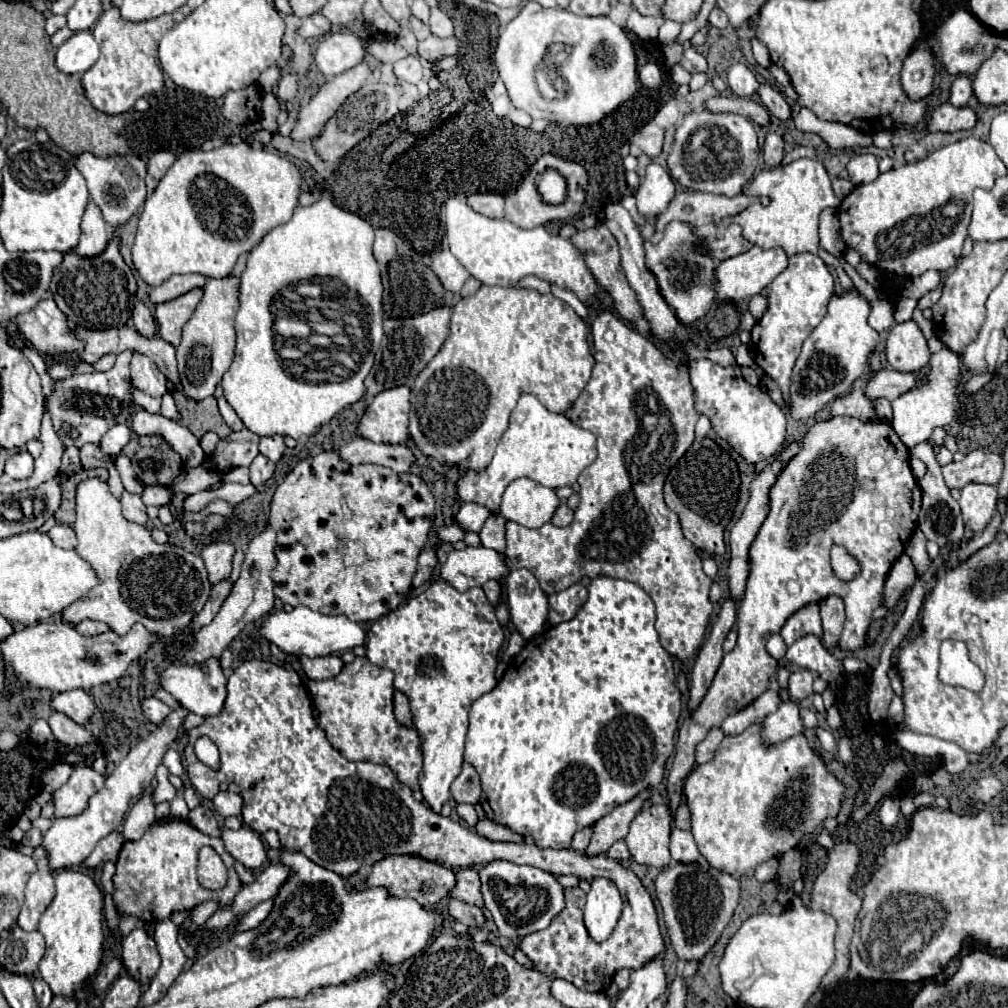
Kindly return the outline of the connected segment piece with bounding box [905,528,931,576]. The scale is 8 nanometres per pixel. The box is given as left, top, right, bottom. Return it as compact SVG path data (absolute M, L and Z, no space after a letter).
M917 528L913 532L913 536L911 536L911 540L905 544L905 552L911 556L919 576L925 574L929 570L929 566L931 566L931 560L927 558L927 552L925 552L925 542L927 542L925 534L921 532L921 528Z

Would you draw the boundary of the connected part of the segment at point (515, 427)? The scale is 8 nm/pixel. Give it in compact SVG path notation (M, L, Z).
M523 394L511 412L511 424L501 436L493 462L487 466L485 472L477 476L477 472L465 472L457 482L457 496L459 502L479 502L485 504L491 512L499 510L501 494L505 486L515 478L531 478L547 488L557 486L571 486L577 476L595 462L597 458L597 438L583 430L581 426L573 424L563 412L547 410L537 396Z

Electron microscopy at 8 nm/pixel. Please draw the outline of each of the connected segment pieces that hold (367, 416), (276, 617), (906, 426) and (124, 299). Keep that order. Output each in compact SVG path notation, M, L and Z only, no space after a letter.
M409 386L385 390L365 410L359 436L383 444L405 444L409 440Z
M297 606L293 608L293 612L281 610L269 614L259 628L259 638L267 640L269 644L275 644L285 654L317 658L317 656L329 656L361 646L365 642L365 632L357 622L345 616L325 616L321 612L313 612L307 606Z
M943 348L941 352L931 356L925 382L921 382L917 388L909 390L907 394L891 402L893 404L891 426L909 450L913 450L919 442L929 440L931 430L935 426L947 426L951 420L957 420L957 414L965 414L965 408L961 404L961 392L957 386L957 376L959 376L959 356L949 348Z
M111 238L107 248L97 256L83 258L75 250L65 252L61 266L53 274L51 294L71 326L87 330L109 330L127 326L133 316L137 284L133 270L125 264L119 252L119 238Z

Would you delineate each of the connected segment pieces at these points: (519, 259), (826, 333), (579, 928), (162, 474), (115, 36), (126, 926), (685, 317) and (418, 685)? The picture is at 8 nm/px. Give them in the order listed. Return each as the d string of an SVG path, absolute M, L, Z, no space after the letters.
M454 196L445 202L445 234L451 254L485 286L515 286L525 276L537 276L575 292L581 302L597 306L599 286L585 266L581 252L569 240L549 234L543 226L523 230L509 220L487 218L475 212L464 199Z
M843 292L841 296L833 296L833 300L829 302L827 316L803 342L803 350L795 362L791 376L789 400L785 400L779 384L773 378L763 378L763 386L771 400L777 406L785 408L793 416L793 420L811 418L831 400L845 396L851 390L853 382L865 372L869 354L879 342L879 334L867 324L867 316L869 302L859 292Z
M557 850L557 874L575 874L577 878L597 878L605 876L611 878L623 898L623 914L609 936L609 940L597 944L583 924L583 908L585 908L585 892L575 888L565 888L565 908L553 918L553 922L539 932L527 934L521 940L521 952L527 954L535 968L547 974L549 978L563 978L575 984L583 992L603 992L609 988L611 978L621 970L639 970L645 964L649 964L653 958L661 956L665 950L663 936L657 922L657 912L653 898L649 890L643 886L643 882L637 878L637 874L629 868L625 868L619 860L613 860L605 854L589 858L585 854L579 854L577 850Z
M161 436L131 438L129 458L139 480L147 486L169 486L183 468L179 454Z
M115 6L105 10L93 26L93 36L101 46L101 56L81 76L81 84L89 102L105 114L121 114L129 112L141 96L161 90L163 72L157 66L157 46L161 36L173 26L175 22L169 14L145 22L125 22Z
M121 916L119 918L119 930L121 930L121 936L125 938L131 930L135 930L135 928L141 928L143 926L143 922L139 920L139 918L133 918L133 916Z
M624 196L621 201L622 205L629 210L629 214L635 218L635 222L641 226L641 236L645 238L645 258L647 258L647 266L649 270L657 276L659 288L661 288L661 296L669 302L669 306L675 310L675 316L683 322L683 324L691 324L699 318L703 318L711 304L713 304L713 260L701 252L697 252L697 242L699 238L693 234L693 228L685 222L671 222L665 228L665 236L663 240L653 246L649 242L649 234L653 234L653 222L645 222L637 216L637 208L635 208L635 196Z
M437 580L425 588L423 594L405 602L397 610L375 620L367 632L365 652L367 658L381 668L387 668L395 674L395 690L403 692L409 698L413 726L421 740L423 752L423 770L419 774L421 792L425 802L433 812L441 812L441 806L451 798L451 782L459 776L463 768L463 748L469 728L469 708L483 694L491 692L497 684L495 668L501 644L505 640L503 628L497 622L495 608L487 600L483 588L469 588L467 592L455 590L449 582Z

